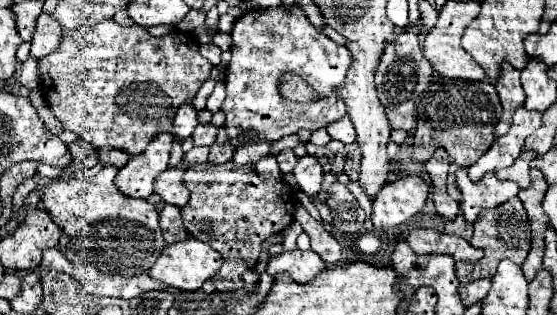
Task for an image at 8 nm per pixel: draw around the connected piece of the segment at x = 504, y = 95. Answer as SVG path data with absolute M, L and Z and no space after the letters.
M508 62L502 64L500 68L500 80L496 80L496 90L498 90L498 96L500 96L500 102L502 102L502 120L498 122L496 130L498 130L498 136L502 136L504 132L510 130L512 126L512 114L516 110L516 106L524 104L524 88L520 86L520 72L510 66Z

